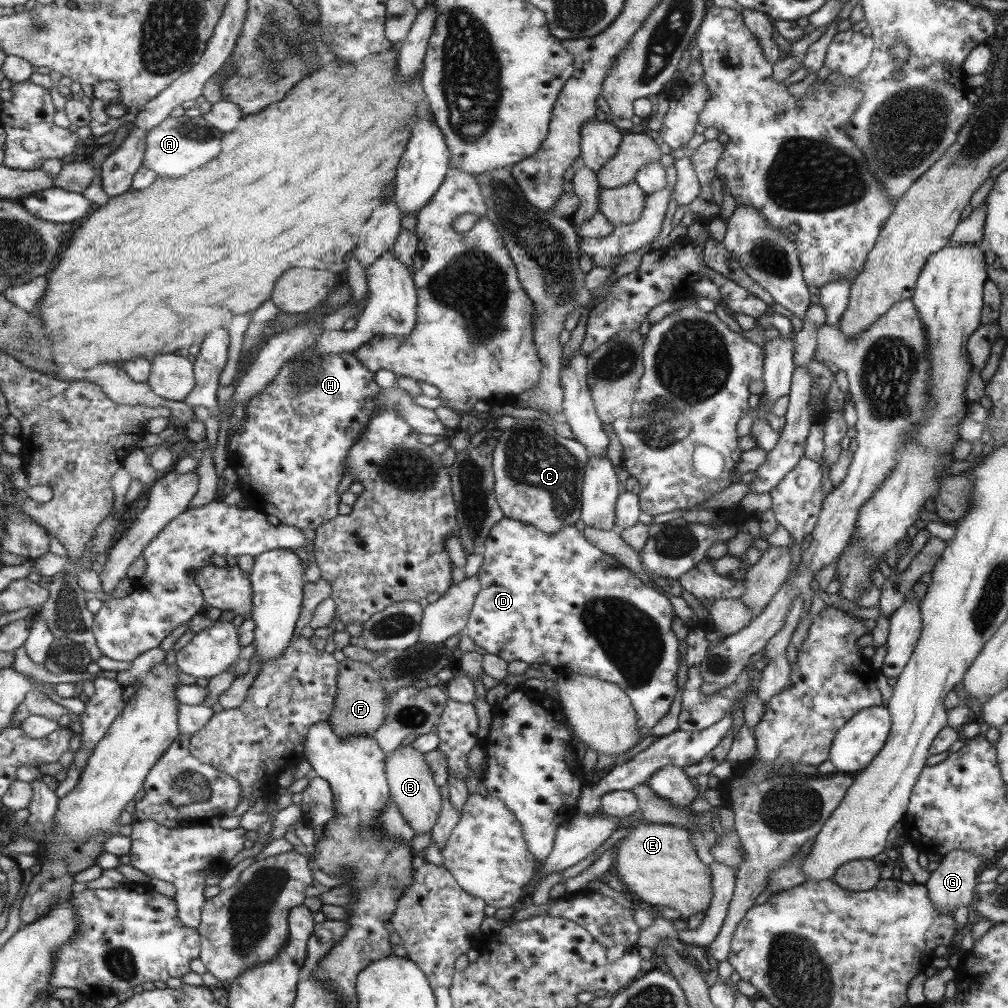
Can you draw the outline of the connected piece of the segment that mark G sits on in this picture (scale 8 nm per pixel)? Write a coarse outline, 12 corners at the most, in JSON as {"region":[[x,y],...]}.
{"region":[[951,850],[924,883],[936,912],[973,900],[983,860]]}

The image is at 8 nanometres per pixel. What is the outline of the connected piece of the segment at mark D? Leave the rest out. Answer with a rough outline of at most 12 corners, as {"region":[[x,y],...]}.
{"region":[[503,517],[475,650],[619,685],[675,694],[665,595],[574,525]]}

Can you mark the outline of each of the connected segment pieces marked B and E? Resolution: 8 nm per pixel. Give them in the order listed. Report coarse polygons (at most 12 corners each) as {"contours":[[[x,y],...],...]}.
{"contours":[[[421,753],[387,754],[390,800],[415,836],[442,808]],[[640,824],[612,872],[686,922],[714,898],[687,828]]]}

